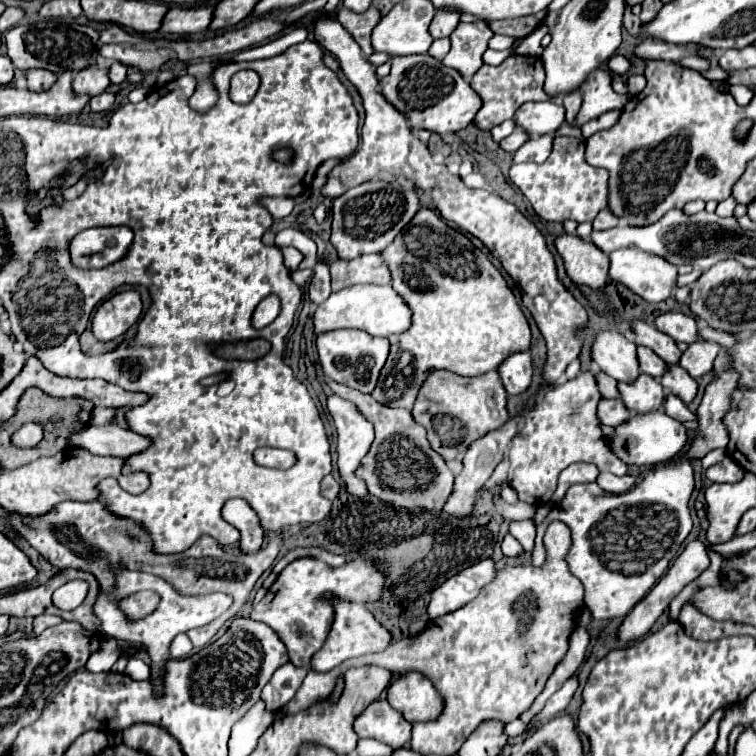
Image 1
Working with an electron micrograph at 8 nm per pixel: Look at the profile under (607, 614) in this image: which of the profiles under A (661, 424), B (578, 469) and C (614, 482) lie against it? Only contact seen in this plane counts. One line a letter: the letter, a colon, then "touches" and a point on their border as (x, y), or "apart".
A: touches (671, 460)
B: touches (570, 485)
C: touches (614, 493)

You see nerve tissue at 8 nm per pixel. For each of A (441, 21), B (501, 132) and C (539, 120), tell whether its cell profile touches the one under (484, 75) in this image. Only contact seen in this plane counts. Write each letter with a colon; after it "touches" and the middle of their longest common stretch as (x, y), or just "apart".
A: apart
B: touches (501, 123)
C: touches (530, 101)

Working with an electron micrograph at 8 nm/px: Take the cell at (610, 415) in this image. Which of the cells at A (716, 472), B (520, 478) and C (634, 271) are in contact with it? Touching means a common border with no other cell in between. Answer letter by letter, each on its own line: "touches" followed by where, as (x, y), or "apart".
A: apart
B: touches (596, 411)
C: apart

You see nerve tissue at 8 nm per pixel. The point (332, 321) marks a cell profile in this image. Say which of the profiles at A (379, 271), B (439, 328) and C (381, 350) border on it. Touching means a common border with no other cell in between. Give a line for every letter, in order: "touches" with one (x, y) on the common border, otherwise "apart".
A: touches (361, 284)
B: touches (409, 309)
C: touches (353, 328)

